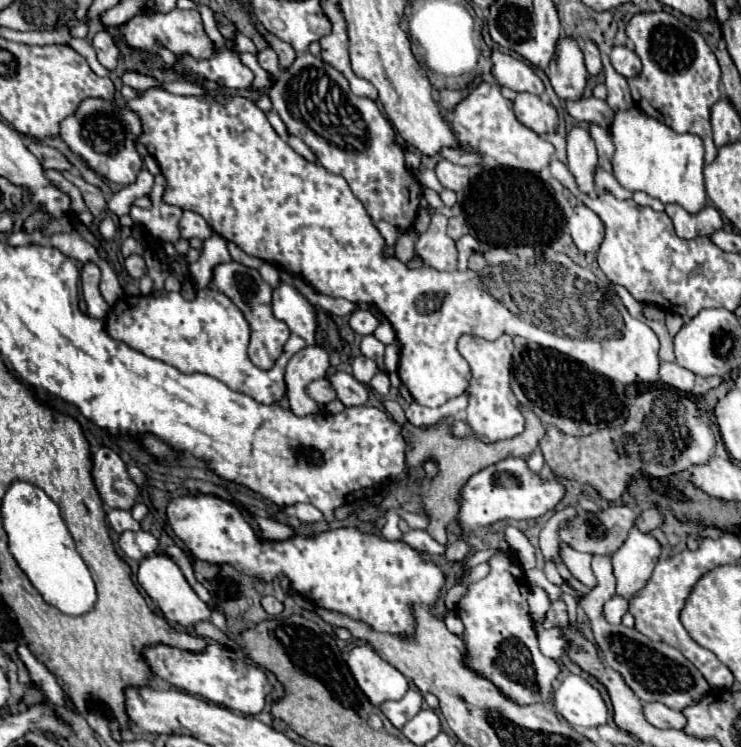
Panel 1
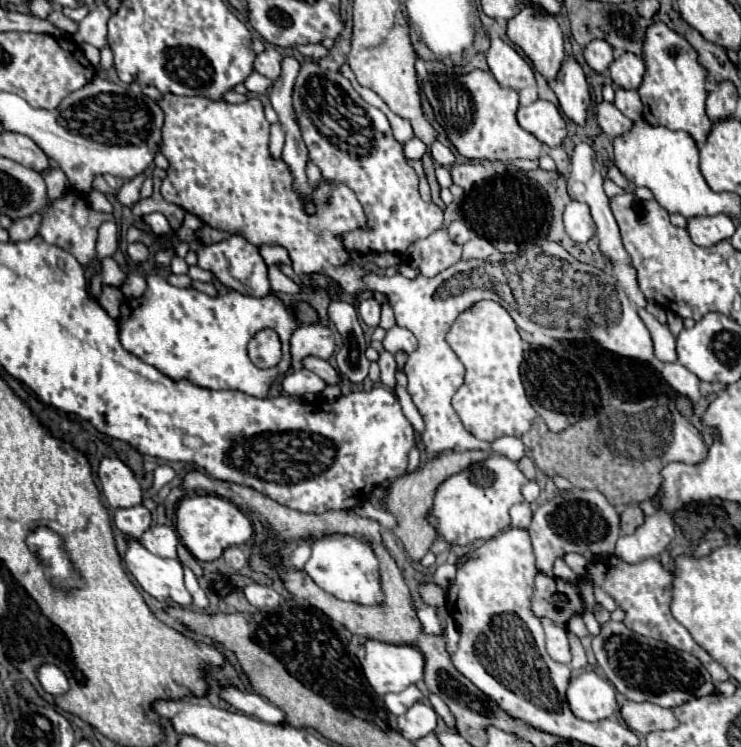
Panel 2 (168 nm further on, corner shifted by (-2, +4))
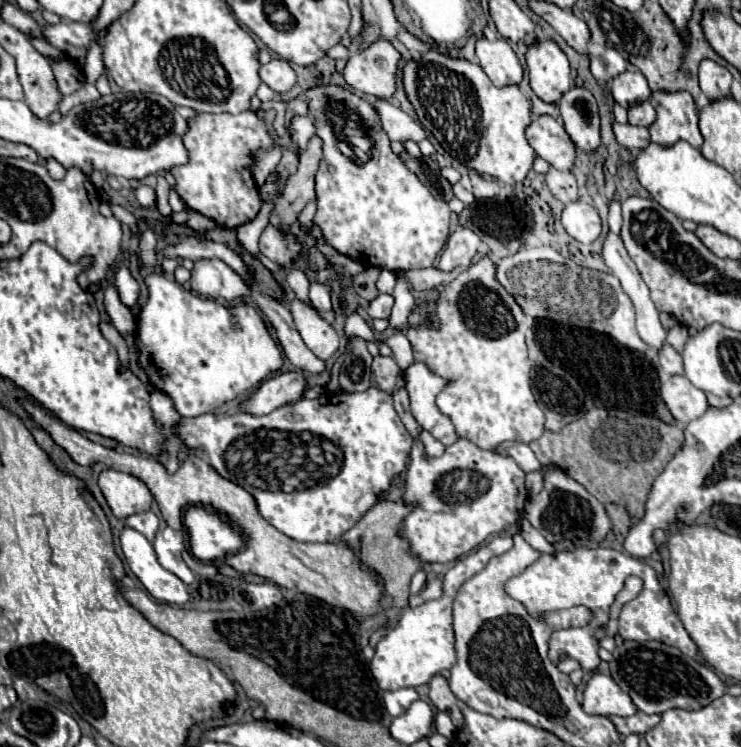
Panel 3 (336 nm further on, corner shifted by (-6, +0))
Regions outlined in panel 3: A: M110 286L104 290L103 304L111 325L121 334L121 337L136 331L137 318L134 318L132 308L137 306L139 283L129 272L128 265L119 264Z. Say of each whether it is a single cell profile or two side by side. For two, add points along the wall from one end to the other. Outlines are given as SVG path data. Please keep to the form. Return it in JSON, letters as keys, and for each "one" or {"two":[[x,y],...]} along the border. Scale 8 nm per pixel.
{"A":{"two":[[111,284],[114,286],[120,301],[130,309]]}}

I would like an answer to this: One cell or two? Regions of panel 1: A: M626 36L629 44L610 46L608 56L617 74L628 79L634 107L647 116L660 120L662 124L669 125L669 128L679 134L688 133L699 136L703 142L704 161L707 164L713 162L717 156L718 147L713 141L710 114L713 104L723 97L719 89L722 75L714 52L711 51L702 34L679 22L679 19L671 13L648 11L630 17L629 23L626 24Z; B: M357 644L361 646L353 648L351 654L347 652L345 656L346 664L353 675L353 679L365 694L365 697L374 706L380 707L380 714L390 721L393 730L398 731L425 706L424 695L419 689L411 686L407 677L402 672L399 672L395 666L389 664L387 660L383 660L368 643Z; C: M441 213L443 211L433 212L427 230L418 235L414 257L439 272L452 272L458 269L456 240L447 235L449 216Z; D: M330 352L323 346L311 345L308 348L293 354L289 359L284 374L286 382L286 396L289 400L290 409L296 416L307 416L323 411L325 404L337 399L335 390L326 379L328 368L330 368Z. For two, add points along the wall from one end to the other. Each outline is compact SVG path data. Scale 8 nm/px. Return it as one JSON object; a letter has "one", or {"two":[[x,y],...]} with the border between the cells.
{"A":{"two":[[629,44],[641,63],[641,69],[638,74],[628,79]]},"B":{"two":[[411,686],[399,699],[386,700],[380,706]]},"C":"one","D":{"two":[[325,378],[314,379],[305,388],[305,391],[322,407]]}}

